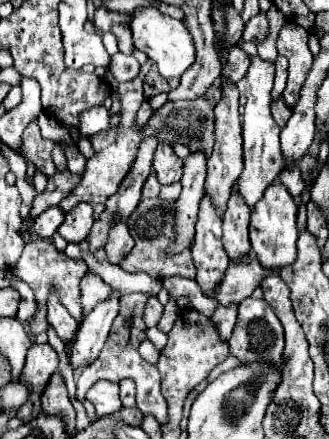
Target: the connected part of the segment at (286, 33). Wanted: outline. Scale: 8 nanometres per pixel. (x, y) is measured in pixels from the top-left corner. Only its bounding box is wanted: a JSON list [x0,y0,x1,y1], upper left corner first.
[277,24,313,106]

